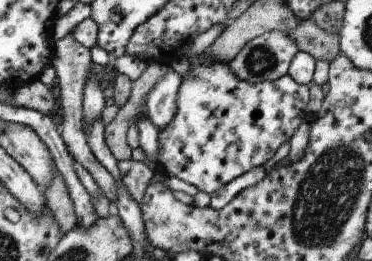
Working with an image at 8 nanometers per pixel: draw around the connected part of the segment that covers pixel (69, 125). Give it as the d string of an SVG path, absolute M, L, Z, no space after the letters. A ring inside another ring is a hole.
M68 33L68 35L64 35L62 39L53 43L52 51L50 64L55 69L56 77L58 77L58 83L56 83L54 89L56 95L60 98L60 107L62 109L60 137L68 148L67 152L72 155L72 159L74 159L76 163L80 163L80 165L90 173L90 177L96 182L101 193L105 195L106 199L110 201L112 206L115 206L116 187L114 187L114 179L112 179L112 175L106 171L105 167L102 167L100 162L96 161L90 148L84 142L81 101L84 83L86 83L86 79L88 79L88 75L90 75L90 65L92 65L89 49L80 45L80 43L76 43L74 37Z

